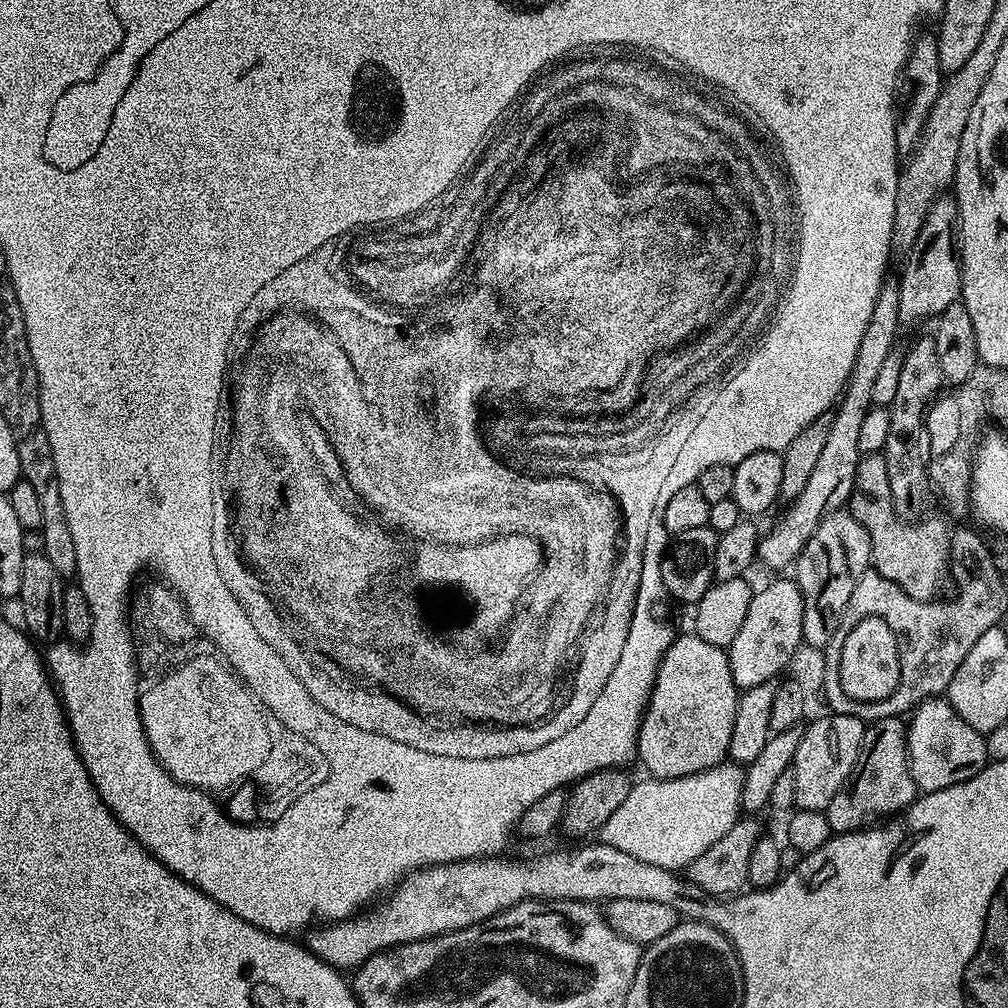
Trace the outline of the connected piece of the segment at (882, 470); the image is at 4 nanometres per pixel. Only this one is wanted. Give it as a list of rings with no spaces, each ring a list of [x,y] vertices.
[[[879,452],[861,455],[848,504],[852,516],[858,518],[870,534],[874,571],[906,590],[910,598],[931,601],[944,580],[944,572],[946,576],[950,568],[950,528],[948,532],[947,522],[924,520],[921,524],[907,524],[904,521],[907,519],[898,515],[888,485],[888,467]]]

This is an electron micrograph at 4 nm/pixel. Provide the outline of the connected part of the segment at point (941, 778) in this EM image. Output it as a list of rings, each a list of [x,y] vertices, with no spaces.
[[[929,698],[925,700],[923,704],[916,705],[910,719],[906,724],[908,769],[921,793],[946,790],[946,786],[958,786],[974,778],[990,763],[986,754],[985,733],[974,730],[974,726],[966,726],[966,722],[958,718],[958,714],[948,704],[947,699]]]

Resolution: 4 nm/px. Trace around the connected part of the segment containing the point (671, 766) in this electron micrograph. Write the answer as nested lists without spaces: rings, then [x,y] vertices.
[[[694,634],[677,635],[660,660],[648,706],[644,709],[644,718],[636,734],[636,756],[644,763],[648,771],[645,773],[658,780],[673,780],[705,772],[725,763],[730,738],[734,734],[737,695],[738,689],[734,674],[730,674],[727,651],[710,646],[710,642],[702,642],[702,638]]]

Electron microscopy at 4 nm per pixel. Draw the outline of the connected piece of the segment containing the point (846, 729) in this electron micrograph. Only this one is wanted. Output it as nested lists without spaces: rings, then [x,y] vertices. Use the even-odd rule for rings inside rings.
[[[827,715],[804,728],[804,737],[798,742],[796,756],[792,759],[791,767],[796,783],[796,808],[825,811],[830,802],[834,802],[834,794],[842,790],[850,770],[854,770],[854,762],[862,746],[865,721],[853,716]]]

